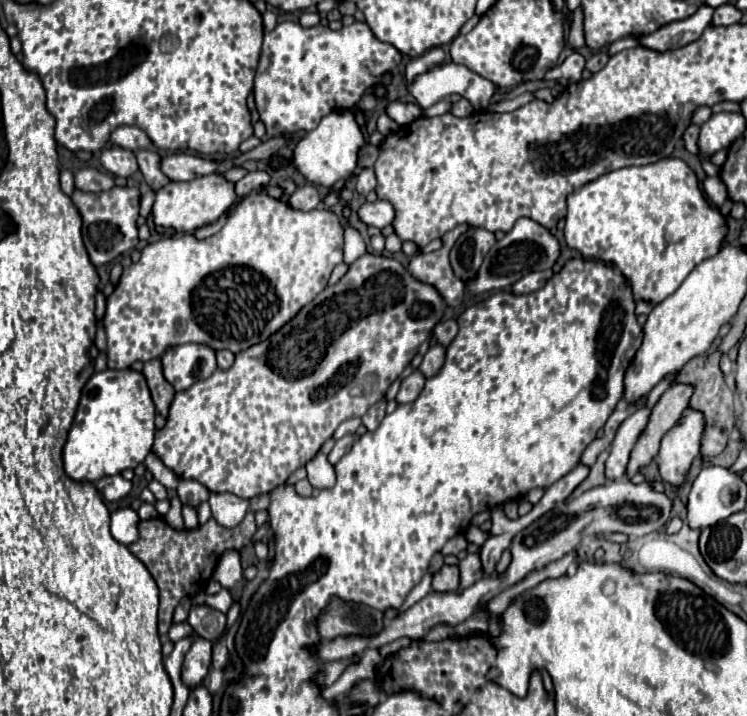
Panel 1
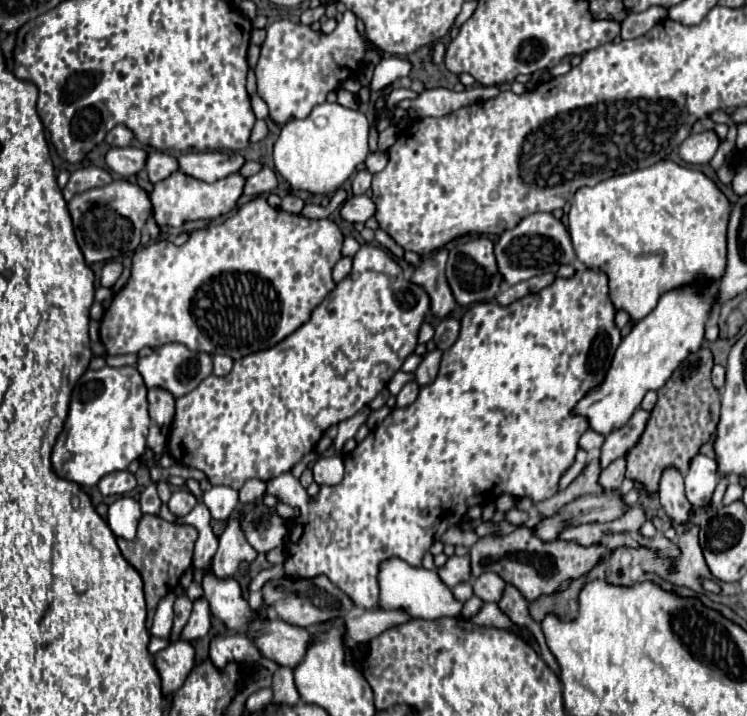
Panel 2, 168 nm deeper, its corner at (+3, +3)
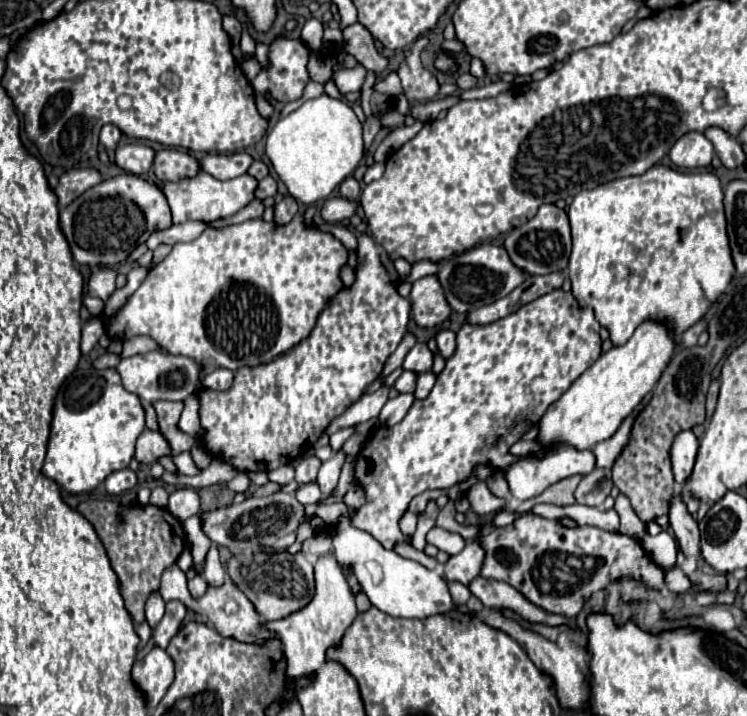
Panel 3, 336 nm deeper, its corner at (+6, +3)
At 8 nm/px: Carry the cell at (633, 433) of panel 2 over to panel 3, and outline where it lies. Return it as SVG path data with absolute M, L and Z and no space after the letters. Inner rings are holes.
M633 415L625 417L625 421L619 425L619 429L615 431L613 437L597 443L593 447L593 453L597 457L597 467L611 467L615 463L615 459L619 457L621 449L627 445L629 441L629 433L631 433L631 425L633 425Z

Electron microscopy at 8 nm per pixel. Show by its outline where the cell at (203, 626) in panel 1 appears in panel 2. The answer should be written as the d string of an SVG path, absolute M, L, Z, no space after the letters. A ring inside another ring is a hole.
M178 595L176 603L174 603L174 629L170 635L170 641L176 641L180 635L180 629L188 623L188 617L192 613L192 601L186 595Z

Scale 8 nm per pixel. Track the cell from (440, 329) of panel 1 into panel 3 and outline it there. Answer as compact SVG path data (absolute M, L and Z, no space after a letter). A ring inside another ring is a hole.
M439 331L437 335L437 345L439 351L445 359L449 359L455 353L455 333L453 331Z

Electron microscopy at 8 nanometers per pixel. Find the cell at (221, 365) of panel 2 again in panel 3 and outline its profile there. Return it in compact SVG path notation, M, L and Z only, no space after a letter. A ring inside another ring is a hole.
M215 369L213 373L205 375L201 381L207 389L215 389L215 391L225 391L233 385L233 377L235 373L229 371L229 369Z

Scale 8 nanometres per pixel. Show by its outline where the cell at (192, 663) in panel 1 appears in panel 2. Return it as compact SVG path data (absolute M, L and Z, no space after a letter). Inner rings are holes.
M174 641L158 655L154 659L154 665L162 677L162 691L166 695L176 693L176 689L184 685L184 677L188 677L188 673L192 671L196 651L188 641Z

